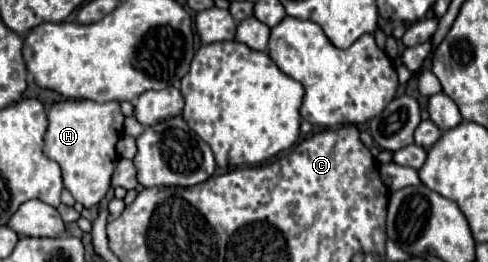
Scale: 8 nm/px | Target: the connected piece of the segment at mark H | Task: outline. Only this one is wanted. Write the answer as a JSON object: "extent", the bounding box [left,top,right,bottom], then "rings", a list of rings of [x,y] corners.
{"extent":[43,100,123,208],"rings":[[[65,100],[47,112],[47,132],[43,136],[43,154],[55,160],[63,170],[63,184],[85,208],[99,204],[111,188],[115,162],[119,160],[115,144],[123,134],[123,114],[119,102]]]}

